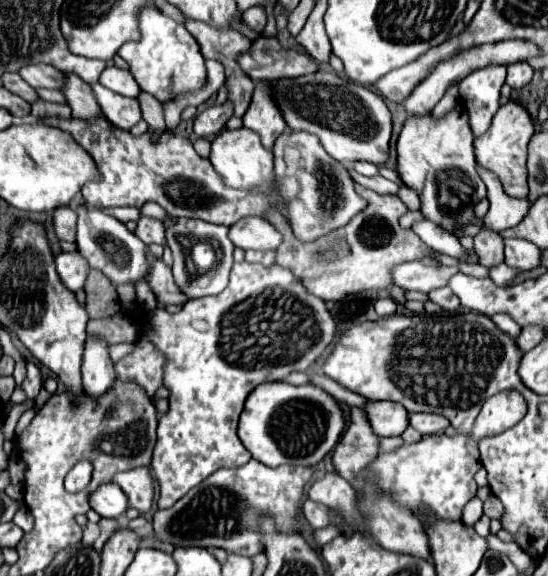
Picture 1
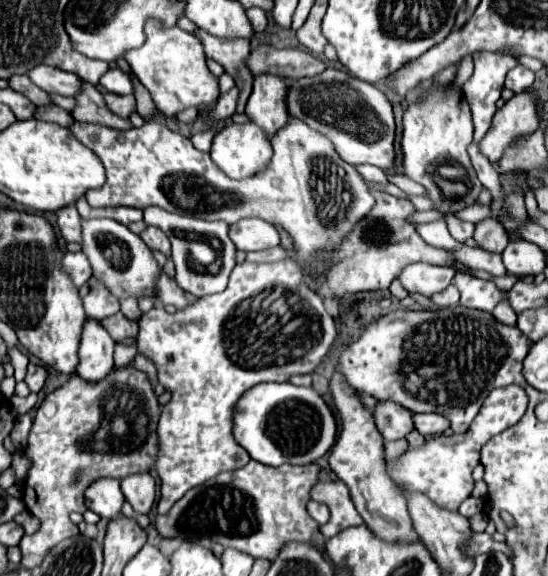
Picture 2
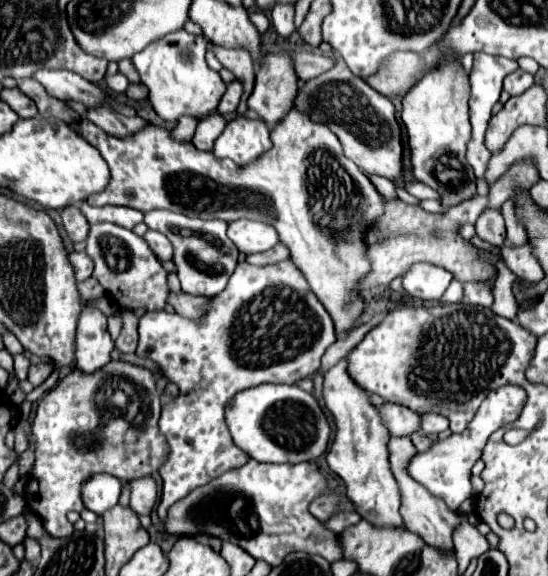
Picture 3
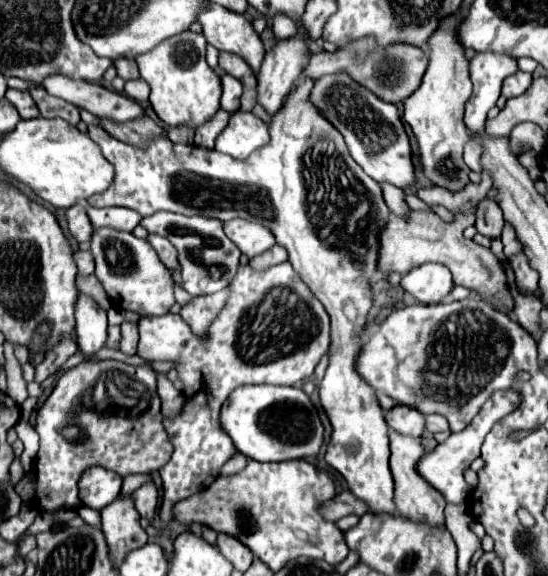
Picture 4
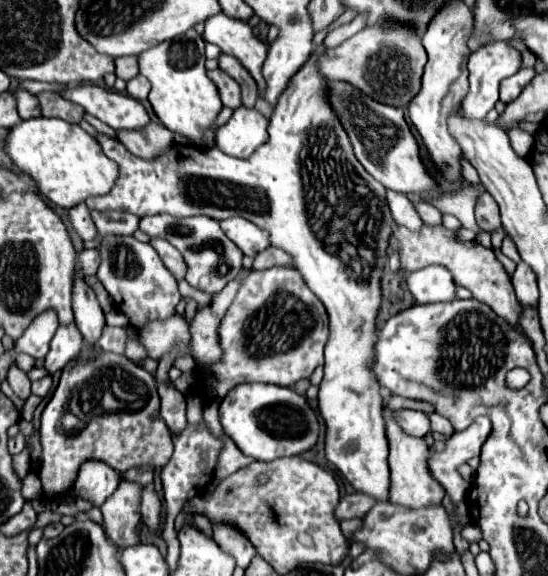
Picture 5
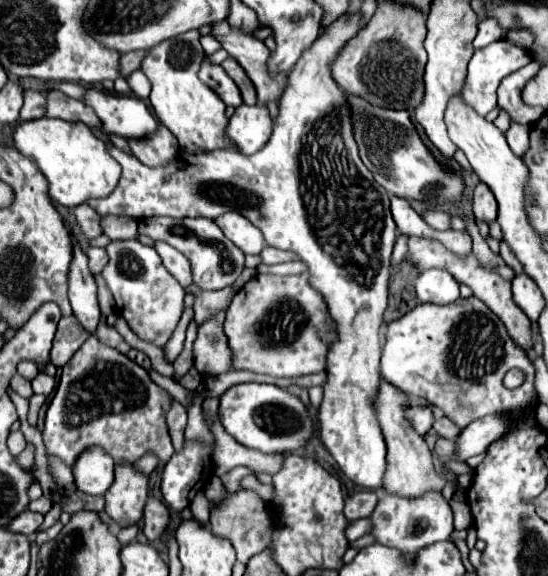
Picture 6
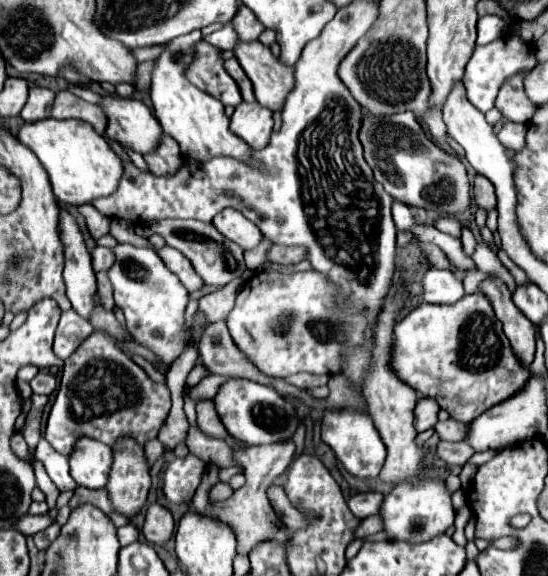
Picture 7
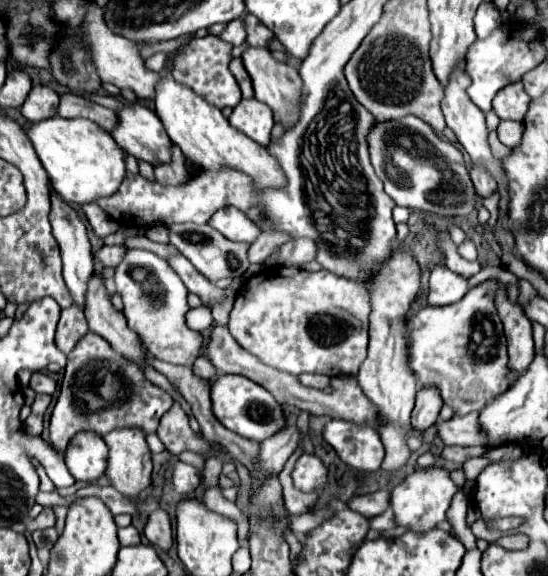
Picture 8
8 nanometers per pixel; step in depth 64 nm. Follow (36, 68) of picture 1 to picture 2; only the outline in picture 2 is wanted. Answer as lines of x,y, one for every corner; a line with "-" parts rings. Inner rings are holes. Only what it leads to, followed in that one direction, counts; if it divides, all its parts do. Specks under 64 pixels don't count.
40,64
26,72
28,78
48,94
62,94
62,96
76,96
76,88
80,88
80,78
76,74
68,74
60,68

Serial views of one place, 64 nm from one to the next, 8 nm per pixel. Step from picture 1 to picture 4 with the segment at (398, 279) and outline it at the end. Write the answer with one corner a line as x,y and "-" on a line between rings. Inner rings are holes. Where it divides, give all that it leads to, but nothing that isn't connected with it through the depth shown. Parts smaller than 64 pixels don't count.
422,264
402,278
402,288
424,304
438,304
452,290
452,276
440,264

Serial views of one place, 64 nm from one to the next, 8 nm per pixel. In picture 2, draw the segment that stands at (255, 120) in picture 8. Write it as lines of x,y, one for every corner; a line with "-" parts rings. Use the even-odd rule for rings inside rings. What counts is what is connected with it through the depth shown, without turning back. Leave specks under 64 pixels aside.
252,122
230,124
230,126
224,126
214,136
210,158
228,178
244,180
244,178
252,178
254,174
260,174
262,170
268,168
270,158
272,158
272,146
268,140
264,140
264,132
260,132
260,128
256,128
256,124
252,124

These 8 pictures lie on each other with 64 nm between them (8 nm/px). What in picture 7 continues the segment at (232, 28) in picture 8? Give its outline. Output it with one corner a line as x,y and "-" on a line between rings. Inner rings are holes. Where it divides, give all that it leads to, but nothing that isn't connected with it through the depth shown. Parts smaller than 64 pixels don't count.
226,24
222,30
216,30
210,36
206,36
204,42
208,42
214,48
220,48
220,50
230,50
232,44
236,42
236,32
232,32
232,26

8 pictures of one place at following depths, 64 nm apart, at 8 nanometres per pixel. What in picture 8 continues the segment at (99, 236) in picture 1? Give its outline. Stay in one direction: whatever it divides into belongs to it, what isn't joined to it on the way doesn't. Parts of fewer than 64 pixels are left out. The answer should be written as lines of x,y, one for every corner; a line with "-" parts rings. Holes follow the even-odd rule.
128,250
114,272
116,292
124,302
128,326
140,336
144,348
168,364
192,366
202,348
202,336
186,326
188,290
168,262
148,250

